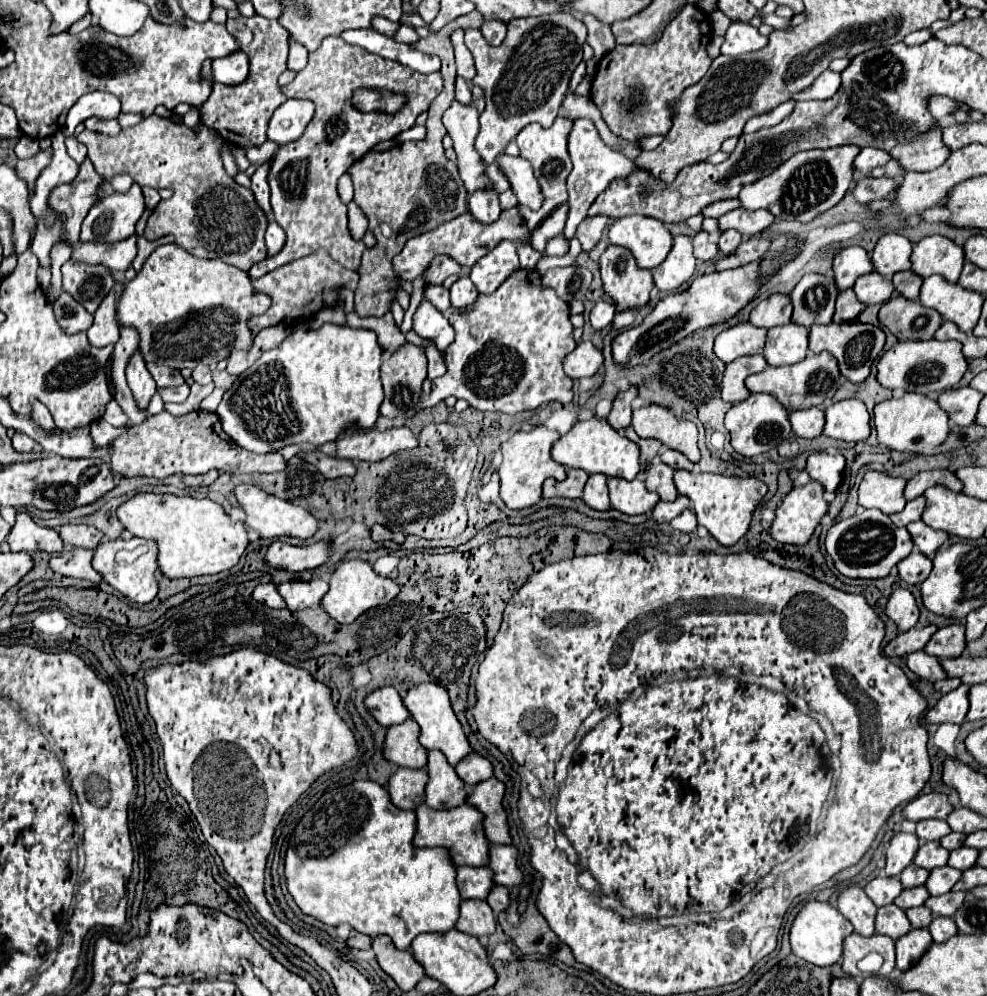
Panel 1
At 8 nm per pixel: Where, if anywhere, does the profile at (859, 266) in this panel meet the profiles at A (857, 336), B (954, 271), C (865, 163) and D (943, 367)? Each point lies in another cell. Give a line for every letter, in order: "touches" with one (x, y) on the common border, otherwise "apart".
A: apart
B: apart
C: apart
D: apart

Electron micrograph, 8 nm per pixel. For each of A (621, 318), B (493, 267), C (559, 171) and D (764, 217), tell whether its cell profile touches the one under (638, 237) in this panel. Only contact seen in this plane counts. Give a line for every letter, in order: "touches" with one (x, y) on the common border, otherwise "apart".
A: apart
B: apart
C: apart
D: apart

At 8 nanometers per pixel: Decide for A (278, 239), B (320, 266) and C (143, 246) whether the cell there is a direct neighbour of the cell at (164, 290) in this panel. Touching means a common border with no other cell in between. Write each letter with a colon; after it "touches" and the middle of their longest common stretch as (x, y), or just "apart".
A: apart
B: touches (263, 312)
C: touches (152, 252)

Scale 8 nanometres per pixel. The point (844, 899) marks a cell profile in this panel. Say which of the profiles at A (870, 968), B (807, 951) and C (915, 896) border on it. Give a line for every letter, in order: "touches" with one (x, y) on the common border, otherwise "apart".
A: touches (862, 934)
B: touches (844, 916)
C: apart

